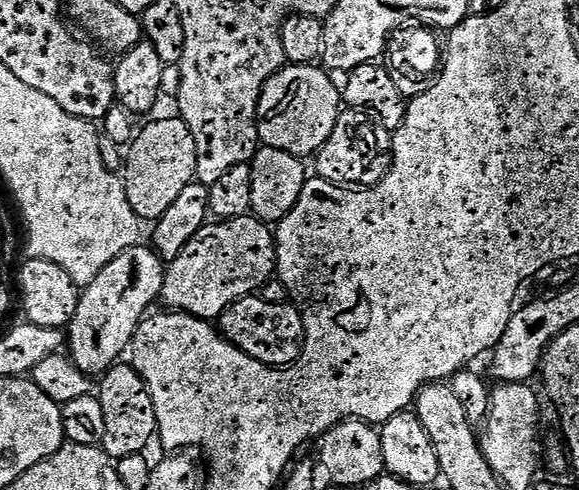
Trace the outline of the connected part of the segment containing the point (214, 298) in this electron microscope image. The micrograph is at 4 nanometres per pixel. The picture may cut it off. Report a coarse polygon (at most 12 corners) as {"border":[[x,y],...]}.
{"border":[[252,214],[201,227],[166,266],[160,302],[215,321],[277,269]]}

